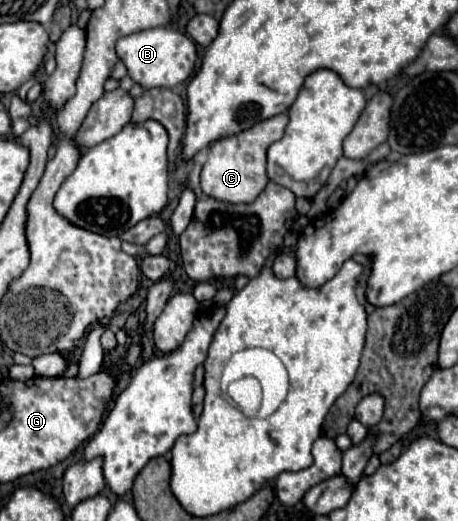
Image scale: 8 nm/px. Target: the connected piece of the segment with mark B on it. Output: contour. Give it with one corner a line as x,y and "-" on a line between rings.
170,27
146,29
118,39
116,55
126,65
128,75
134,79
134,83
138,83
144,89
174,87
178,83
184,83
192,75
198,59
194,41
188,35
178,33

